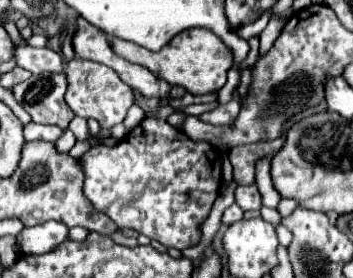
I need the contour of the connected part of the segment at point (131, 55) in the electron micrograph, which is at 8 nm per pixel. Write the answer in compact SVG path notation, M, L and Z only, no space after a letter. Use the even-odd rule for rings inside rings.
M207 29L183 31L183 35L175 35L175 39L171 39L171 43L167 43L167 47L161 51L147 51L145 47L115 37L111 43L123 59L147 67L159 79L165 79L171 85L179 85L193 95L217 93L227 83L227 71L233 67L233 51L213 31Z

